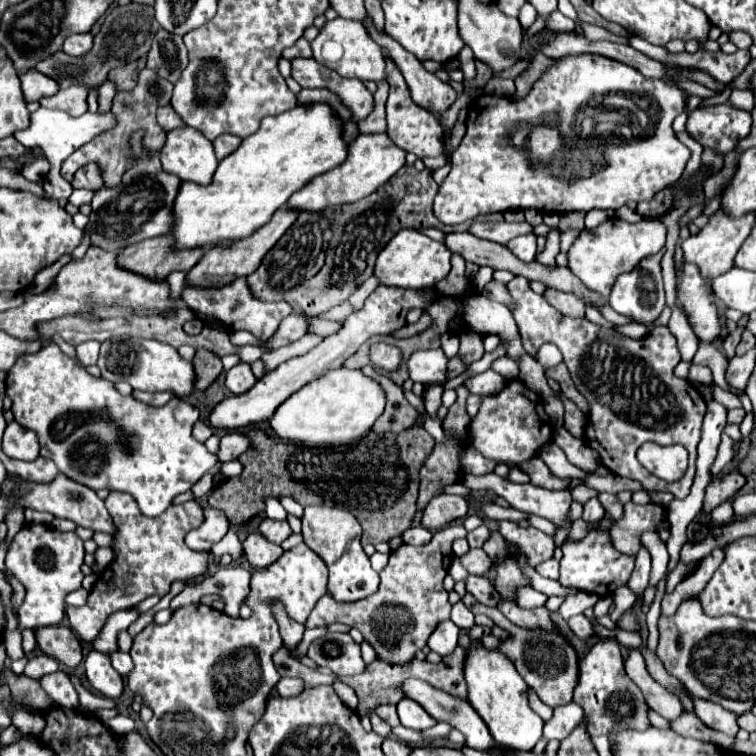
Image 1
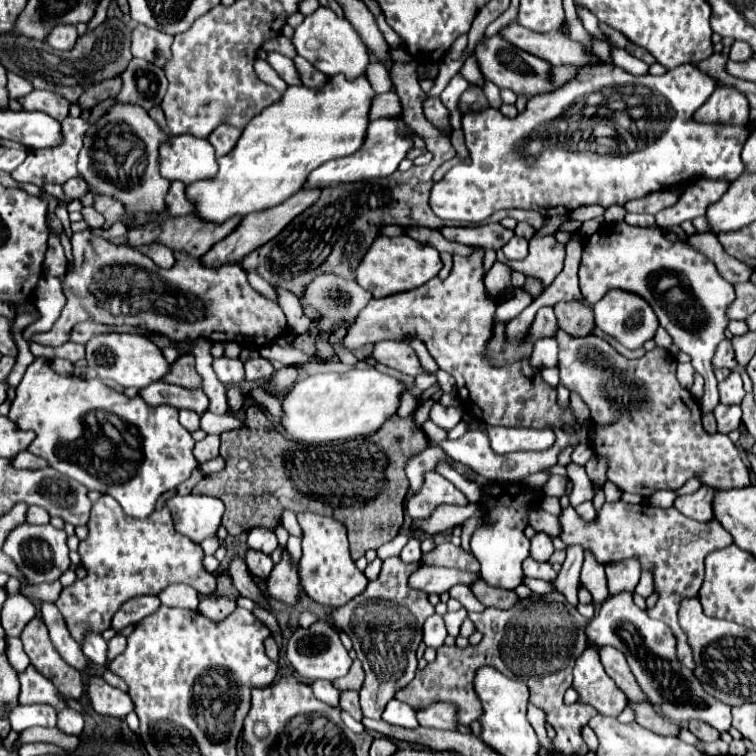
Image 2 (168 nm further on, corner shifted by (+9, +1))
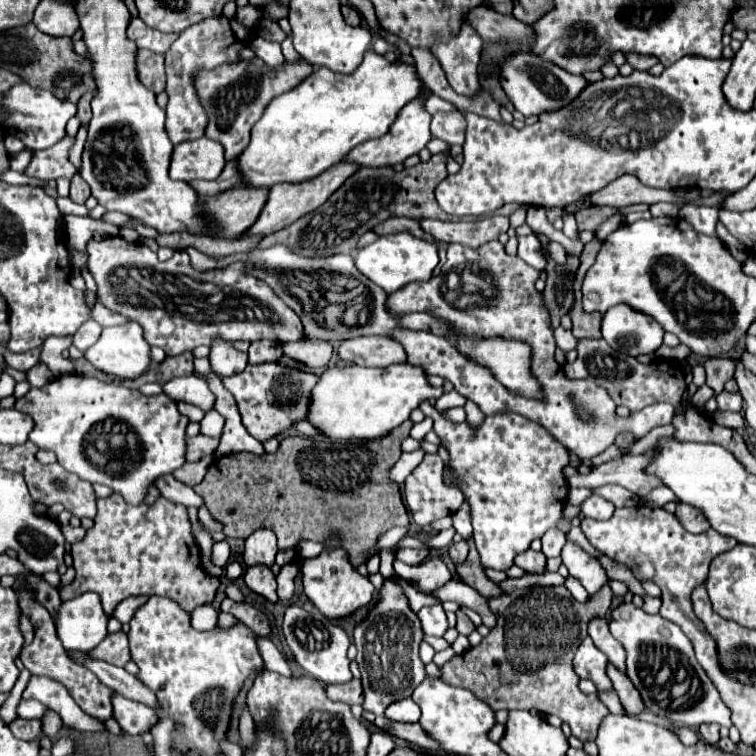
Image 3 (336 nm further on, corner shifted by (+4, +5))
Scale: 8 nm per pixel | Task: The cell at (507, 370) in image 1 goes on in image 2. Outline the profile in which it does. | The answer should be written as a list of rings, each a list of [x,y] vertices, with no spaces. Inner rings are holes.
[[[552,306],[540,308],[535,316],[527,339],[533,343],[539,338],[553,337],[559,329]]]

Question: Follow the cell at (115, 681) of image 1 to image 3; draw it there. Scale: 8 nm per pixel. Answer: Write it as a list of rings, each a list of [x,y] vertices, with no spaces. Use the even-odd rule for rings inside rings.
[[[114,692],[110,700],[112,700],[116,722],[128,734],[134,734],[134,736],[144,734],[156,722],[156,712],[142,702],[134,702],[132,698],[126,698],[118,692]]]

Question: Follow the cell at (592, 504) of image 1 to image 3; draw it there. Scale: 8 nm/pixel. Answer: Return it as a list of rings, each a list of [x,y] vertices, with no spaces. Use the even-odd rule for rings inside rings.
[[[592,494],[580,504],[580,510],[582,510],[582,516],[590,516],[590,518],[596,518],[596,520],[606,520],[606,518],[612,516],[614,504],[604,500],[598,494]]]

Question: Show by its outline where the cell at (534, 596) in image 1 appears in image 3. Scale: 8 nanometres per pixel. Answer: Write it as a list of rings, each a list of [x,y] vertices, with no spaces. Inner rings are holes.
[[[432,556],[418,566],[408,566],[408,564],[396,560],[394,572],[406,584],[410,584],[412,588],[416,588],[422,594],[430,594],[430,592],[442,588],[446,582],[450,582],[456,576],[450,572],[450,568],[438,556]]]

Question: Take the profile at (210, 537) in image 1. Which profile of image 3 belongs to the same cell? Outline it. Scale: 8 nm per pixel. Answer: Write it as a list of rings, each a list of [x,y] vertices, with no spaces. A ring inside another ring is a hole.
[[[166,476],[166,478],[160,478],[156,488],[160,488],[160,494],[174,502],[174,504],[182,504],[186,508],[194,506],[194,508],[202,508],[204,506],[204,500],[200,498],[200,494],[196,494],[188,484],[184,482],[178,482],[174,476]]]

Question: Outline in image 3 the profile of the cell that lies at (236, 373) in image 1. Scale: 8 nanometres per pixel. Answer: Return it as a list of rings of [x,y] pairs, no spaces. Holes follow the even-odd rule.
[[[214,340],[208,358],[210,358],[212,370],[216,374],[220,374],[222,378],[242,372],[248,364],[248,356],[244,352],[232,348],[232,344],[226,340]]]

